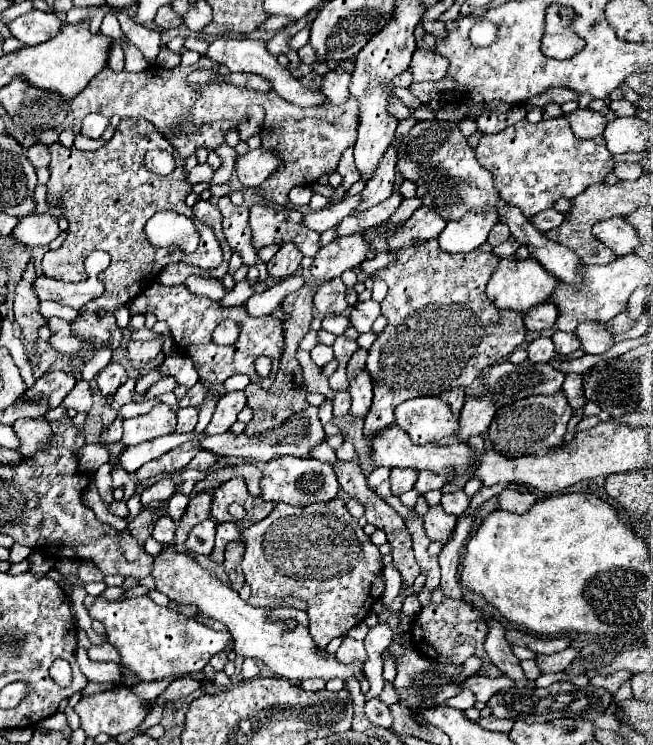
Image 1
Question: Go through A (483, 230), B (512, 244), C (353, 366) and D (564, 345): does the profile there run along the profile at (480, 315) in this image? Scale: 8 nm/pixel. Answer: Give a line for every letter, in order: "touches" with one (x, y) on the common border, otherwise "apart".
A: touches (454, 253)
B: touches (495, 255)
C: touches (366, 360)
D: apart

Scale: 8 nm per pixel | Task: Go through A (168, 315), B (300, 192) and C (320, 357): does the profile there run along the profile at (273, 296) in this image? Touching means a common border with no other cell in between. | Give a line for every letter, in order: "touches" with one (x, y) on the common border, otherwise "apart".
A: touches (251, 316)
B: apart
C: apart

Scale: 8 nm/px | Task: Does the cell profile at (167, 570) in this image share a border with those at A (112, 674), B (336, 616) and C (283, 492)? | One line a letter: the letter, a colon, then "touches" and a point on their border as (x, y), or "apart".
A: apart
B: touches (313, 640)
C: apart

